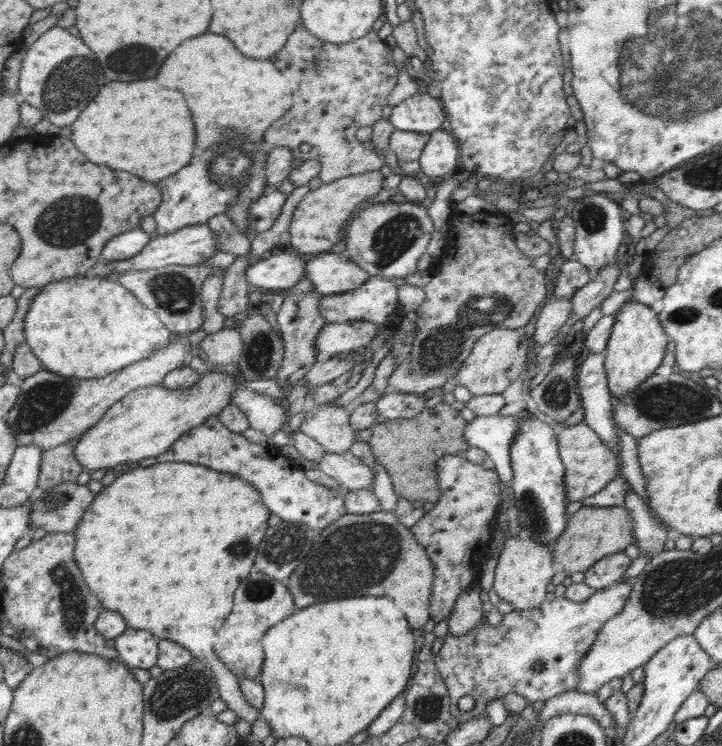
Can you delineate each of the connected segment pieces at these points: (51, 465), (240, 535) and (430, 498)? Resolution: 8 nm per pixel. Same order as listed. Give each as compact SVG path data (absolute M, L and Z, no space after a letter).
M78 438L72 439L43 451L37 484L39 491L50 490L52 486L64 482L76 483L78 476L85 471L82 463L74 455L74 448L78 442Z
M157 462L155 465L148 466L148 468L140 466L133 469L132 472L126 472L122 476L118 476L110 486L102 488L102 492L97 494L92 505L82 514L78 526L73 531L74 537L76 537L76 546L74 546L76 562L78 562L78 566L80 566L82 574L84 574L86 585L92 590L94 596L98 596L102 608L120 613L124 617L127 627L148 630L158 640L164 639L176 642L188 649L193 656L196 656L196 660L202 662L204 666L208 666L208 670L212 670L212 676L214 676L216 686L218 686L219 697L224 700L227 707L233 710L237 717L246 720L251 725L261 717L260 711L244 699L238 677L224 665L224 661L220 661L220 657L216 656L216 651L212 647L214 640L212 636L215 636L215 634L212 634L212 628L222 624L224 612L232 612L234 592L242 584L242 580L248 578L248 574L250 574L250 570L254 566L258 546L262 544L262 538L268 532L270 515L264 505L264 500L259 494L259 490L248 481L236 477L236 475L224 474L224 472L218 474L214 470L208 470L206 466L194 466L194 464L186 464L186 462Z
M447 404L425 408L412 419L387 420L370 428L373 436L369 443L375 461L384 464L398 497L412 502L425 500L434 504L440 499L436 460L448 455L462 457L469 447L463 437L469 423L460 416L460 411L449 408Z

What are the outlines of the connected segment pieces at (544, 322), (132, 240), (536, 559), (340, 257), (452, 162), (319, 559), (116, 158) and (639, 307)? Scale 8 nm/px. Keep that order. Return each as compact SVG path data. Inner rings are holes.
M568 297L554 298L540 308L536 314L536 328L532 335L533 346L538 350L556 337L558 330L568 322L570 314L572 314L572 299Z
M141 228L116 235L104 245L101 260L105 262L128 260L135 257L136 254L140 254L150 239L150 233Z
M527 534L519 538L509 535L498 557L491 590L515 610L532 610L546 600L546 586L554 576L552 564L551 549L548 546L532 540Z
M324 252L308 260L305 276L320 295L354 290L371 277L344 252Z
M446 127L434 130L418 160L420 175L423 179L449 175L459 164L460 158L458 142L449 130Z
M378 511L370 514L346 513L330 526L326 526L320 538L314 542L310 556L290 574L286 586L290 588L296 608L306 608L316 602L338 600L340 596L386 596L392 598L396 607L408 619L410 629L414 630L418 646L422 646L422 629L430 620L430 600L432 600L432 580L434 567L426 549L416 541L410 528L401 524L394 512Z
M156 80L108 82L70 127L72 131L70 139L88 161L112 166L114 170L123 170L154 183L184 168L192 160L196 146L194 122L184 100L184 94L180 94L180 90L168 90L160 86Z
M628 300L618 308L616 322L610 330L610 338L604 352L607 386L614 399L619 402L620 399L636 393L636 390L655 374L665 357L669 340L659 318L648 305Z

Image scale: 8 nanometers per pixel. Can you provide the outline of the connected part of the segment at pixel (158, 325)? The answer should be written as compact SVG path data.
M78 276L52 281L36 293L24 316L24 338L45 371L50 370L64 378L88 380L103 378L110 372L122 370L128 364L149 358L158 349L170 345L172 332L164 326L154 311L144 306L117 280Z

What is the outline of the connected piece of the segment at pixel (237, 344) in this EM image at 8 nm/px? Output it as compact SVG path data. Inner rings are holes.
M238 327L223 328L208 334L199 346L206 352L208 359L218 365L235 364L243 350Z

